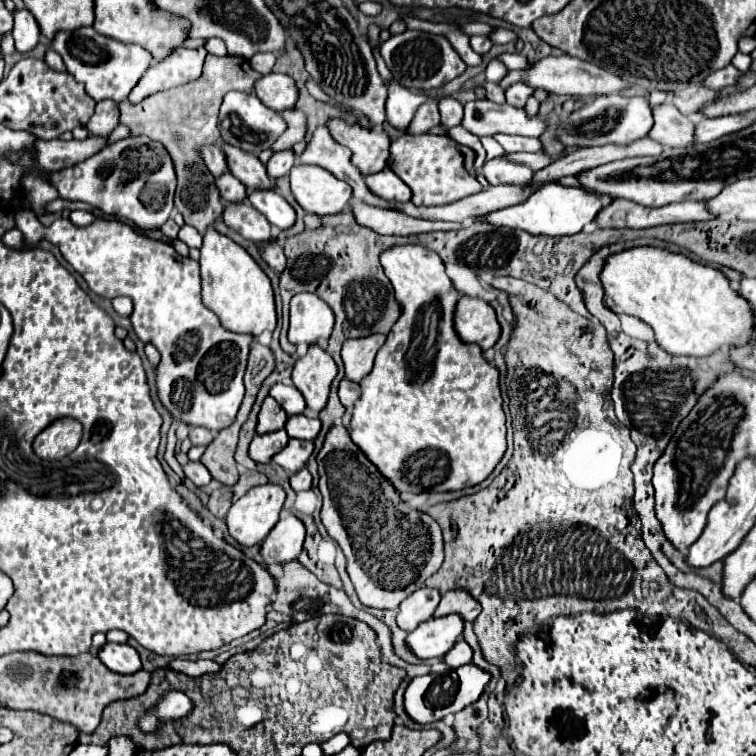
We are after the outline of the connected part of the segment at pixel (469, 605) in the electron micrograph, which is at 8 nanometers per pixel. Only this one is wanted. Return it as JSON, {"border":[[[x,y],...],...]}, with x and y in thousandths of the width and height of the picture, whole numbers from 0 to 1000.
{"border":[[[602,778],[586,786],[578,810],[573,815],[591,815],[591,812],[610,812],[612,820],[626,823],[636,812],[636,799],[615,778]]]}

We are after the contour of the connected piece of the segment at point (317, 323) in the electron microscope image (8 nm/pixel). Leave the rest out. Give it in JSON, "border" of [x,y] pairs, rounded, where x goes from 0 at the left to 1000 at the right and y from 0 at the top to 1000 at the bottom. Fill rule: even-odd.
{"border":[[[401,386],[385,394],[385,429],[382,452],[385,455],[419,455],[422,450],[435,450],[440,437],[443,415],[438,407],[417,389]]]}

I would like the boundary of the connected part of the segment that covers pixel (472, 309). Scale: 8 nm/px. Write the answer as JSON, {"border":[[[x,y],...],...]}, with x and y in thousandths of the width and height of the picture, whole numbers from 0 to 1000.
{"border":[[[610,392],[602,407],[602,437],[612,452],[628,452],[639,463],[655,458],[663,444],[655,410],[636,394]]]}

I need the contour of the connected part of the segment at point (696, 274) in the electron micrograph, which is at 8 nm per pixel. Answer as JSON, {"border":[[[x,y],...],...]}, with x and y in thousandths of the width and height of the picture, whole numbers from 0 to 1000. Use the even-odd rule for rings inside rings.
{"border":[[[858,325],[827,331],[827,333],[813,336],[813,339],[808,339],[808,341],[803,344],[803,349],[800,349],[798,360],[795,360],[795,373],[798,373],[798,381],[800,381],[800,402],[803,402],[811,413],[816,413],[816,415],[835,415],[835,418],[843,418],[843,421],[848,421],[851,426],[856,426],[856,429],[864,434],[864,439],[866,439],[869,455],[872,455],[880,466],[885,466],[885,468],[893,468],[893,471],[922,471],[922,474],[927,474],[927,471],[940,471],[940,468],[948,466],[948,463],[962,463],[962,460],[967,460],[967,458],[993,455],[993,452],[999,450],[999,447],[996,447],[996,444],[999,444],[999,418],[996,418],[996,407],[991,405],[991,399],[988,399],[975,384],[967,381],[964,368],[962,368],[954,357],[940,354],[940,352],[935,352],[935,349],[917,347],[917,344],[911,344],[911,341],[903,339],[903,336],[888,336],[888,333],[882,333],[882,331],[858,328]]]}

